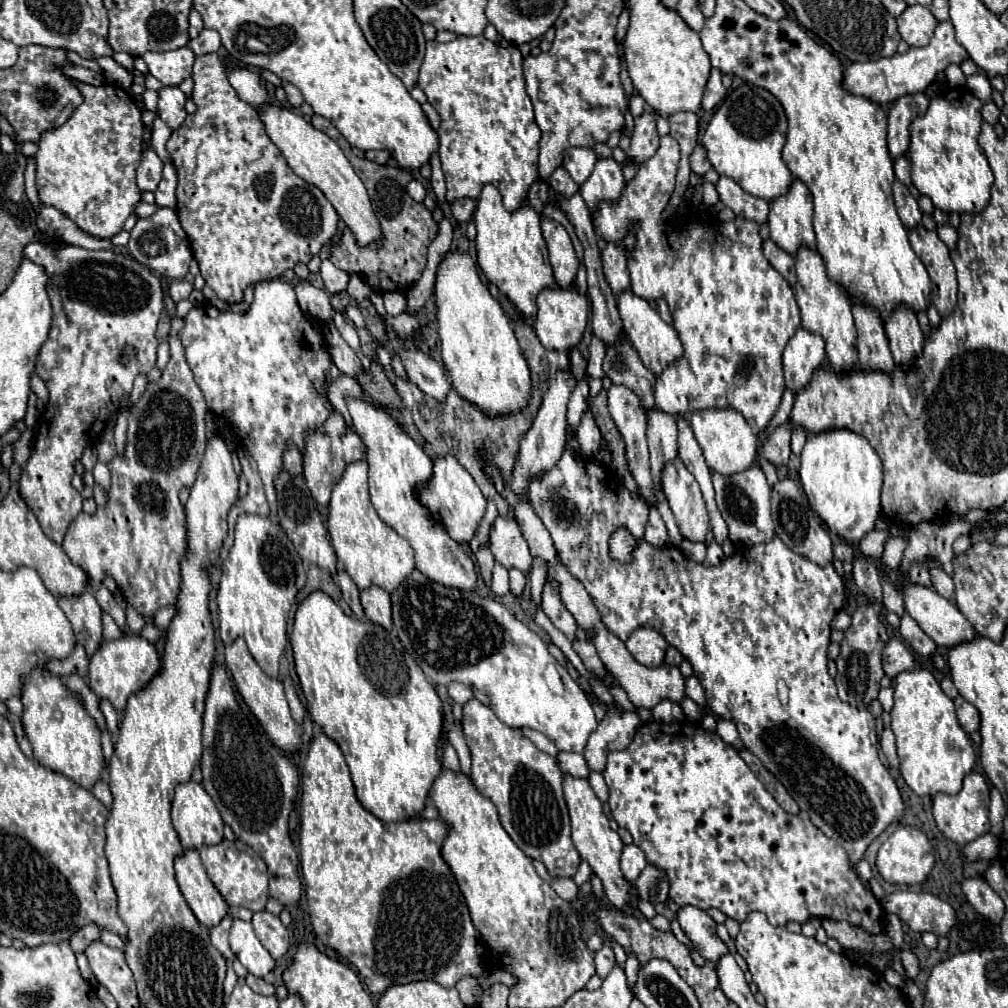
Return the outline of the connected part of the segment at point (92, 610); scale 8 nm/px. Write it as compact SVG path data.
M84 592L76 598L58 598L58 606L72 624L78 646L88 652L88 658L100 648L102 636L102 608L92 592Z

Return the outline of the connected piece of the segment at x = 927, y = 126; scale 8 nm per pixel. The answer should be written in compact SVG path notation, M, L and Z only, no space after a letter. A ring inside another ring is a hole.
M948 88L930 100L928 112L910 124L912 142L908 148L908 160L912 164L912 182L920 194L928 196L932 204L944 212L982 212L990 202L990 188L994 184L992 170L978 146L978 134L982 124L982 102L966 88Z

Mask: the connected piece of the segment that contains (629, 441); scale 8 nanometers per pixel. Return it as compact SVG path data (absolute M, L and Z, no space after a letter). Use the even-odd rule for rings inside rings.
M612 384L612 388L608 390L608 410L610 410L610 416L616 424L622 440L626 442L626 458L628 458L628 466L632 470L632 476L636 478L636 482L642 490L642 496L654 504L654 488L652 488L652 476L650 476L650 464L648 464L648 446L646 446L648 416L644 416L644 408L640 408L640 398L630 388Z

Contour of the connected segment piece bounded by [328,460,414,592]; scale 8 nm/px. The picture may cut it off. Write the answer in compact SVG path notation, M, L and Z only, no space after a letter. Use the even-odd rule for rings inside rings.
M362 460L348 464L344 476L334 486L328 506L328 532L338 562L360 590L378 586L386 592L394 592L414 570L414 552L402 536L378 518L374 506L370 504L366 468L368 466Z

